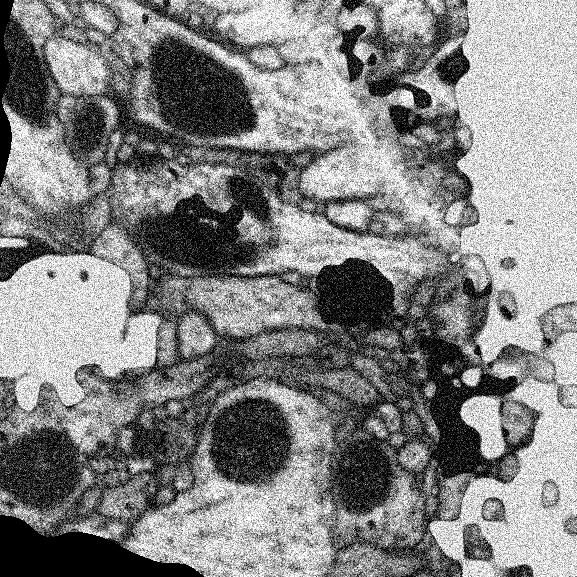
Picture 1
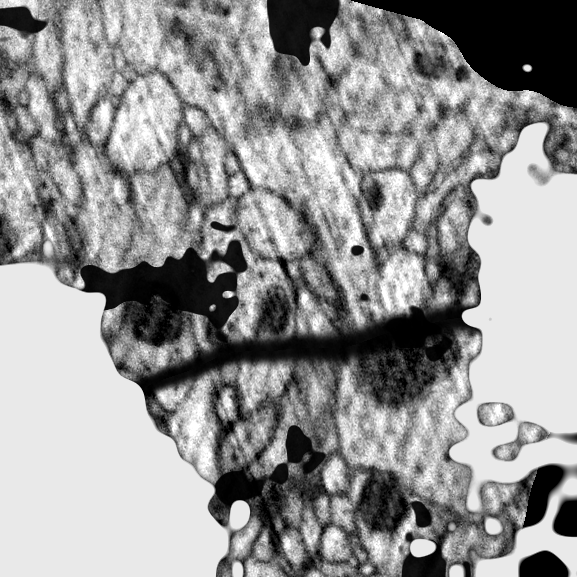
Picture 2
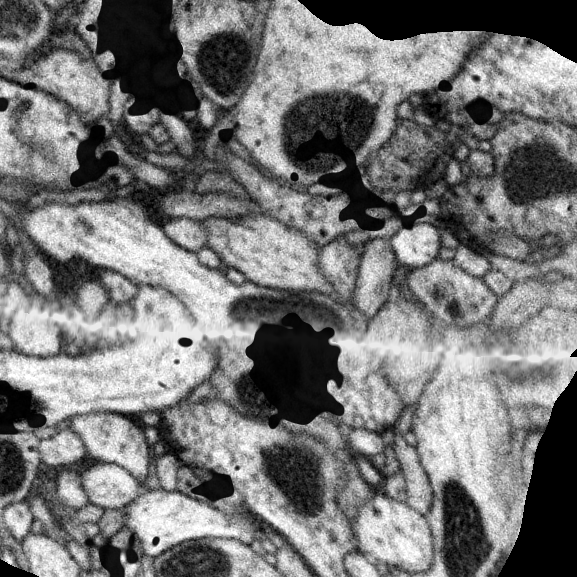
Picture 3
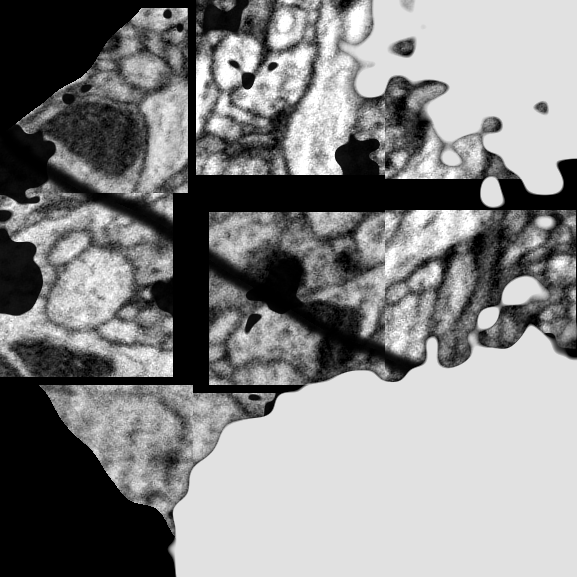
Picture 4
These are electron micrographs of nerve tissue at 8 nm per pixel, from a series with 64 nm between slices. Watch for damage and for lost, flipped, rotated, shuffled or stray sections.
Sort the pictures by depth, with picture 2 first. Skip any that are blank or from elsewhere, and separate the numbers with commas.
2, 4, 3, 1

